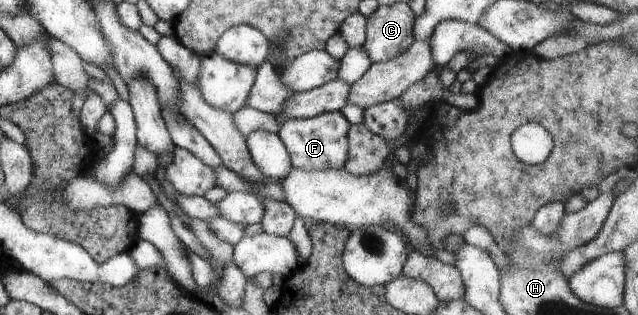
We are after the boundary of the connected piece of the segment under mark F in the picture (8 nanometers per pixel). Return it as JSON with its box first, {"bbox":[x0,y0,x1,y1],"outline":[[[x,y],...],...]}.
{"bbox":[275,111,351,171],"outline":[[[323,111],[314,117],[293,117],[279,124],[275,133],[284,144],[291,169],[310,171],[338,169],[348,159],[347,133],[351,125],[339,111]]]}

